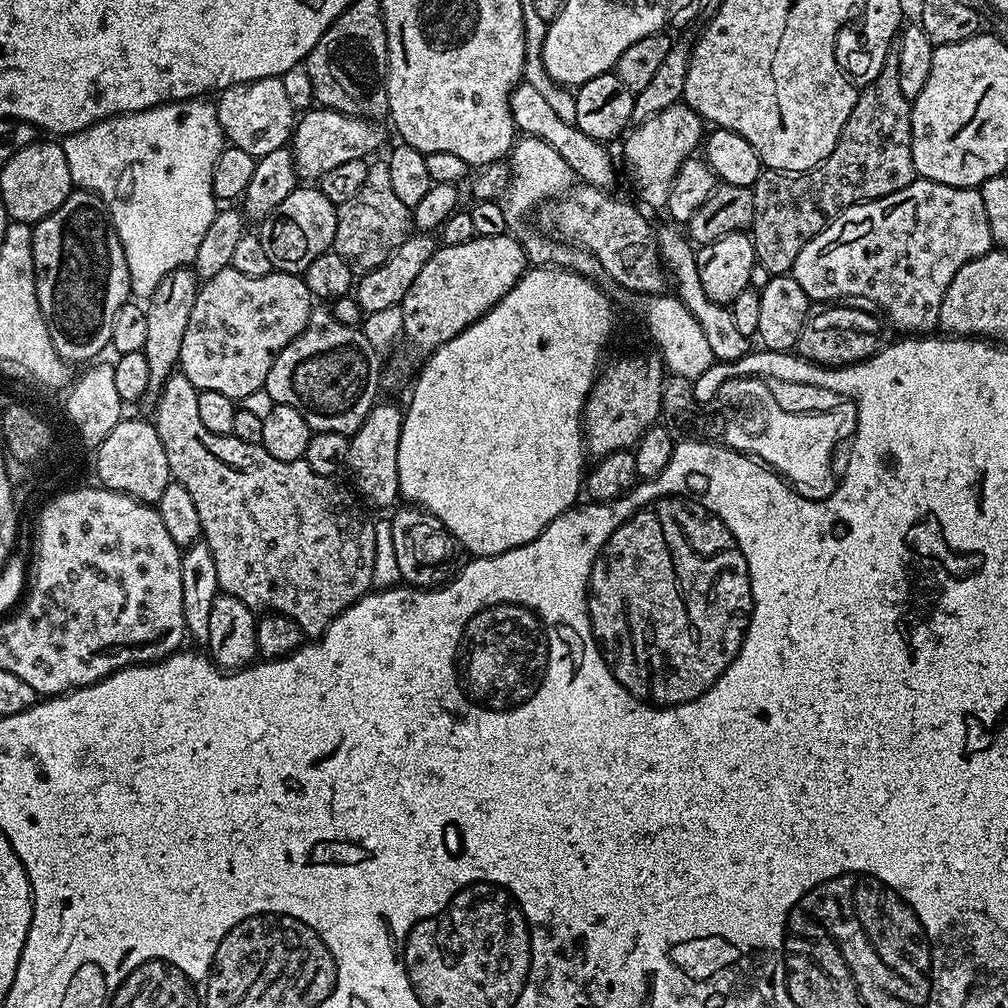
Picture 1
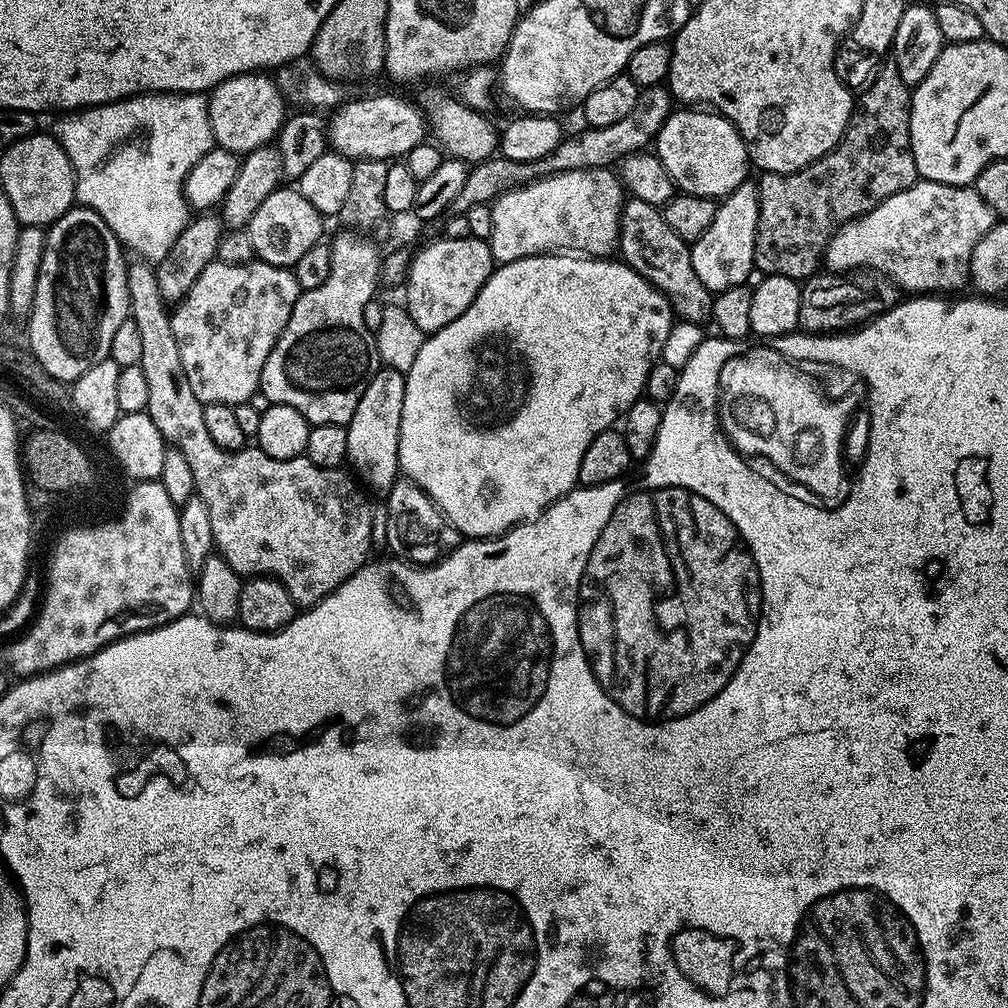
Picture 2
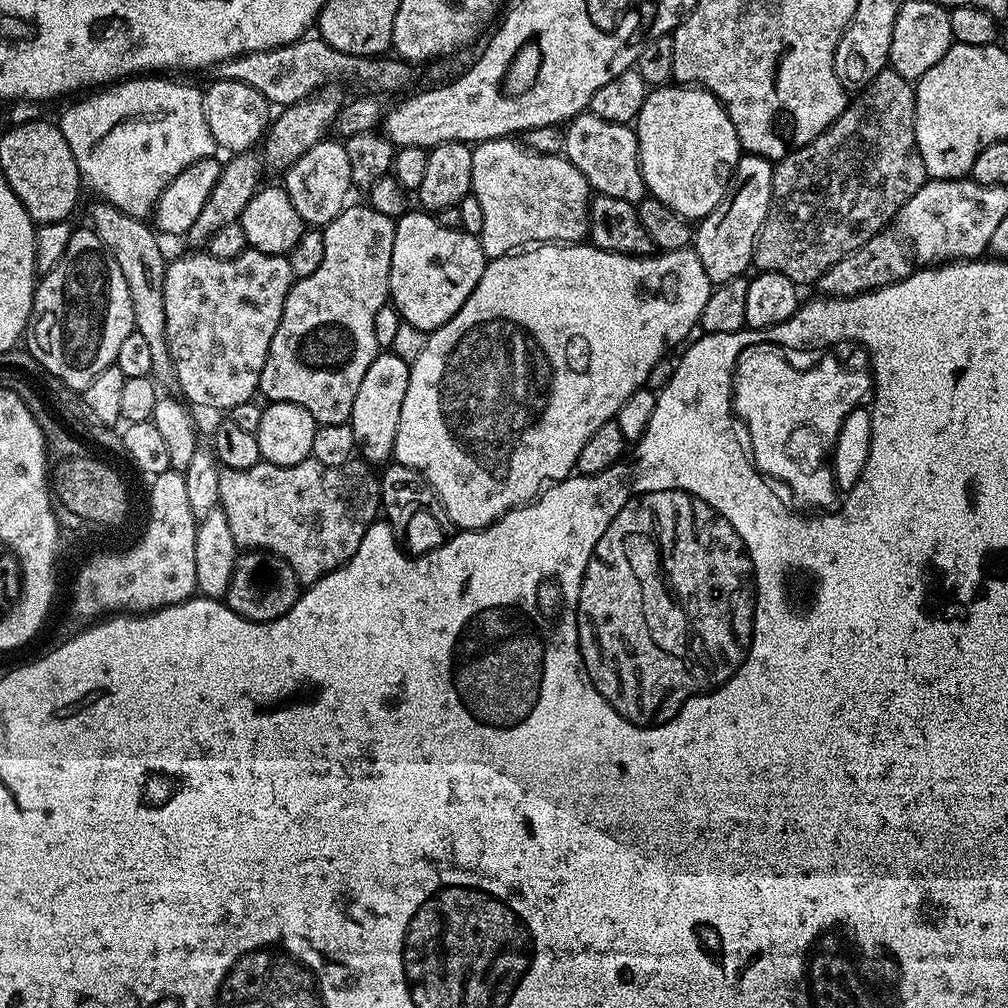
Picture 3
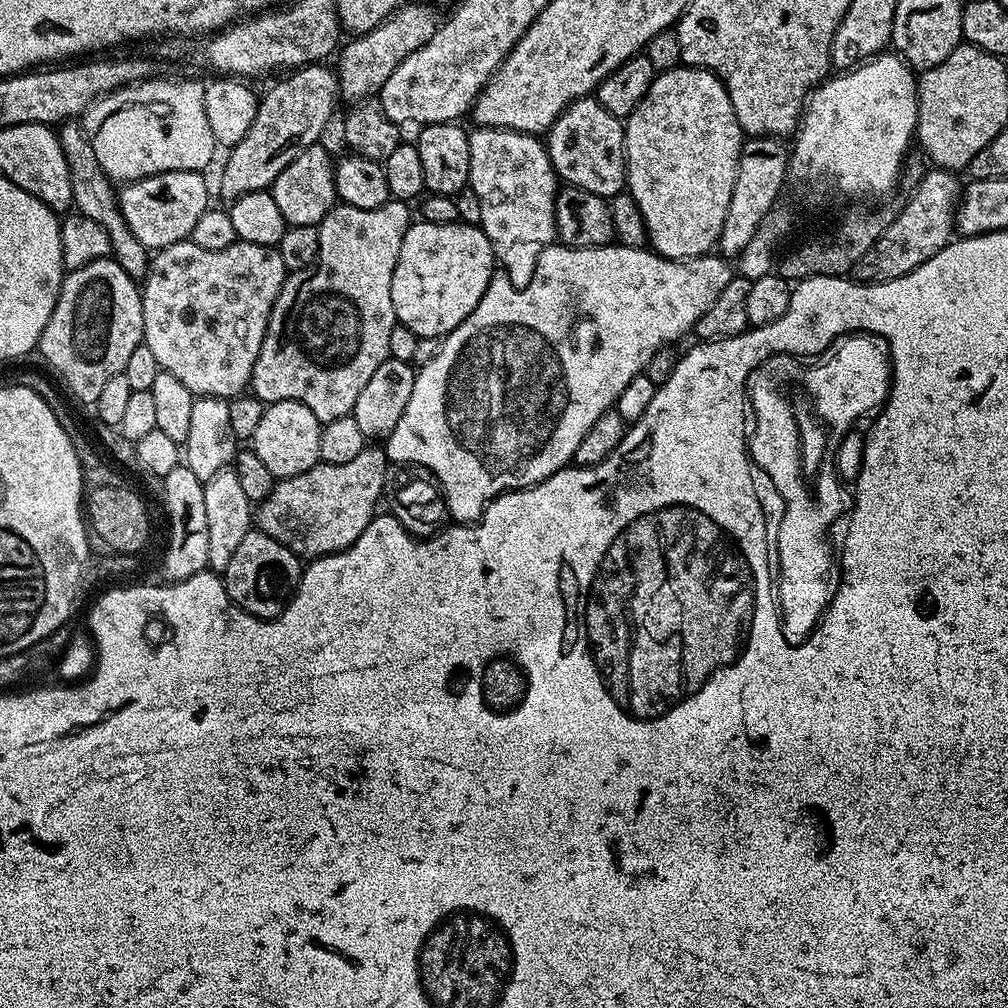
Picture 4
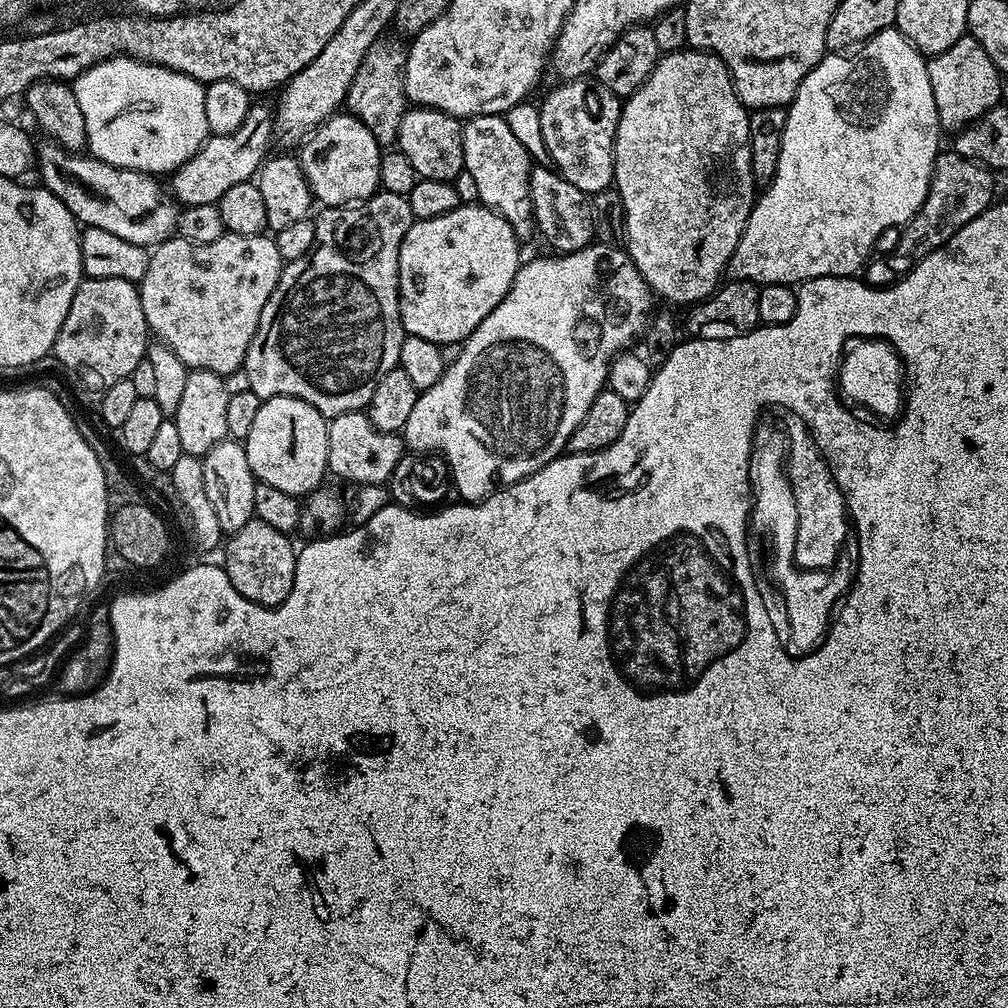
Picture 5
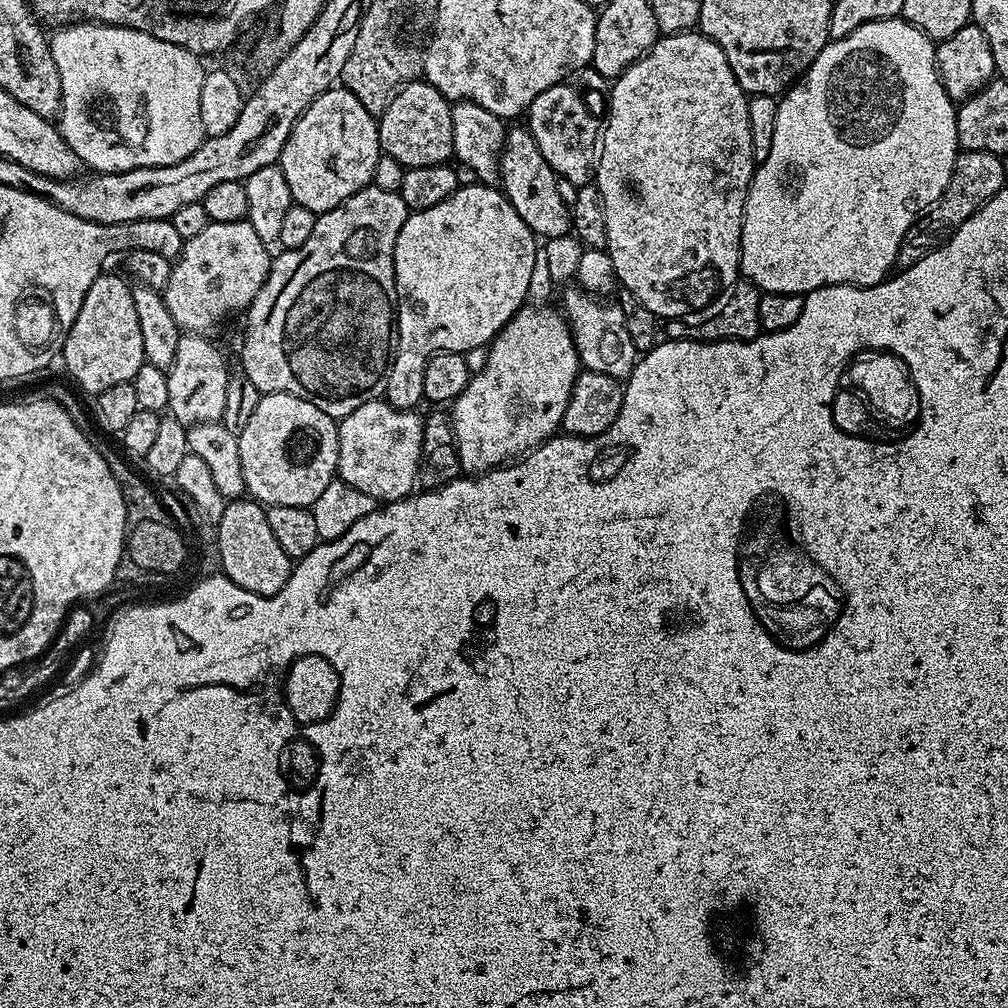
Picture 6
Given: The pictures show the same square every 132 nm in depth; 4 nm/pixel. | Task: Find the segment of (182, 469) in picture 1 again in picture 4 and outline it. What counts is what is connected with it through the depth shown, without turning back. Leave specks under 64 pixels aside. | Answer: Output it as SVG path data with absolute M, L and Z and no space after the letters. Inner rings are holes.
M76 118L66 120L59 125L58 135L62 144L62 154L66 154L66 166L70 166L70 186L75 211L86 218L94 218L94 222L98 222L98 226L106 230L114 259L120 263L122 270L126 270L126 274L130 274L132 280L143 281L148 275L149 249L144 248L142 242L134 238L130 226L126 226L126 218L122 218L117 189L110 177L102 170L83 123ZM366 446L355 458L350 458L350 462L317 462L302 474L286 476L273 483L268 497L259 501L255 509L255 527L270 534L274 542L282 542L282 546L286 546L295 556L305 561L317 560L319 556L333 556L335 552L346 550L354 542L358 542L362 530L370 526L372 517L375 516L375 503L385 495L389 471L388 453L380 446Z

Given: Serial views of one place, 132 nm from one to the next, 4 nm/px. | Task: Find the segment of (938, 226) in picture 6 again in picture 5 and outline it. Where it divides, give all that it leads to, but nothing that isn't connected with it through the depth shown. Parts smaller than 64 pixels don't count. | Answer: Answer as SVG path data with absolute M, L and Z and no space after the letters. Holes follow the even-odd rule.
M951 150L939 152L936 155L932 181L924 204L916 211L915 218L909 220L903 231L899 233L901 236L896 249L885 260L873 259L867 265L867 283L873 286L895 284L898 278L907 273L910 265L926 259L931 252L950 242L950 238L954 238L954 234L958 234L958 230L962 230L966 222L978 218L978 214L992 207L994 203L992 195L996 192L995 179L997 180L997 177L991 168L982 166L978 162L970 162L970 158L962 158L962 154Z

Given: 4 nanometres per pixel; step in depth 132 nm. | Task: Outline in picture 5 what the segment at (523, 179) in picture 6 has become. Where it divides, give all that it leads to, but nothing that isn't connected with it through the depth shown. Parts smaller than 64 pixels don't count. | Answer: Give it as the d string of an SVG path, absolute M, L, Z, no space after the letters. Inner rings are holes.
M540 166L533 167L530 174L530 202L532 203L532 223L535 231L540 232L540 236L549 244L549 249L557 253L577 252L588 247L594 240L594 218L592 217L592 206L590 203L589 193L578 190L578 186L570 186L566 178L562 178L559 172L551 167Z

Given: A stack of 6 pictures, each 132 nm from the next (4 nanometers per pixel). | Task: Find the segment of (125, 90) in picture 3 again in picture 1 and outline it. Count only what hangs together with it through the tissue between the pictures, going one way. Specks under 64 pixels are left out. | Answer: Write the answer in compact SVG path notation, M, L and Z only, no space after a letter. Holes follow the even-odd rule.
M204 98L174 100L167 104L160 104L157 108L111 116L109 120L100 120L86 130L63 137L66 166L70 166L70 178L73 185L77 189L94 192L100 196L102 202L108 207L109 214L112 215L112 224L116 228L120 245L124 248L124 257L128 267L128 286L133 297L147 298L152 296L154 290L158 290L158 286L166 274L170 274L175 268L191 265L198 254L198 246L202 243L202 234L206 234L210 222L214 222L216 217L218 201L212 192L212 175L214 174L214 162L218 162L222 150L226 147L226 141L222 126L218 122L215 103L209 102L207 104L208 102Z

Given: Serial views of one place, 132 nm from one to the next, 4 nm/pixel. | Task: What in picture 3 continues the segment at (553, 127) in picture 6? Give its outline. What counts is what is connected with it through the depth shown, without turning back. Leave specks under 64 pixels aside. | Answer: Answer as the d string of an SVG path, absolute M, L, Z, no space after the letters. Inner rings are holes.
M587 110L567 121L563 129L565 160L582 172L582 178L592 187L593 193L622 198L626 202L639 205L645 199L646 189L640 169L640 151L635 127L618 122L606 122L598 114Z

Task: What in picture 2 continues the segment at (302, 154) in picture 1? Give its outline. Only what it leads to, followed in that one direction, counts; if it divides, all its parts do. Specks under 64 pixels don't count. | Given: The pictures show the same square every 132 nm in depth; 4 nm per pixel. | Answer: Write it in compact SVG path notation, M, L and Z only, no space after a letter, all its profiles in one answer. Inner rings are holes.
M364 96L361 100L349 99L331 113L327 121L327 143L331 151L347 156L349 160L387 160L389 162L399 161L407 156L414 146L425 143L430 132L430 124L424 116L408 100L400 96Z

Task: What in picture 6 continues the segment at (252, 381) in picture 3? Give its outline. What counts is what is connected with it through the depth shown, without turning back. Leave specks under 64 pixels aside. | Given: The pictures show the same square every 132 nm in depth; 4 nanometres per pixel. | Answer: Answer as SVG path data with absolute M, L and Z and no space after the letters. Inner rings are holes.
M247 218L238 222L210 222L195 238L185 240L162 290L166 310L188 334L212 334L226 316L247 313L268 277L274 259L269 245L258 238Z

